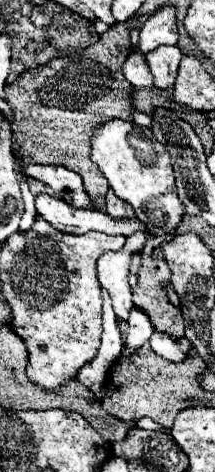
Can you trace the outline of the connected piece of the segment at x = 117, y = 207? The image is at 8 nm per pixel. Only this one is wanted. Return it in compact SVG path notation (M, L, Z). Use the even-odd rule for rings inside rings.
M110 189L108 195L106 195L106 211L108 211L108 215L114 217L114 219L130 219L130 217L136 217L136 215L134 215L134 209L130 209L128 203L120 201L120 199L114 195L112 189Z

